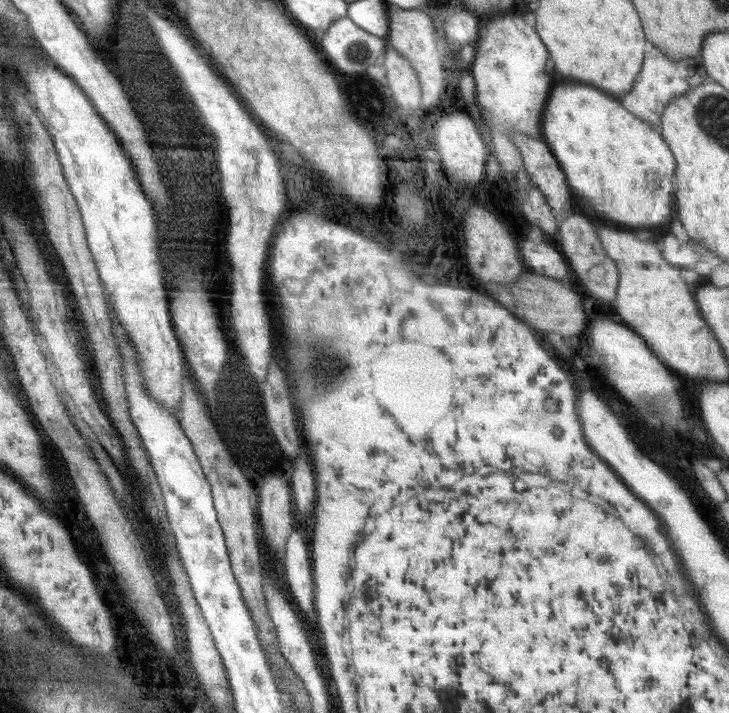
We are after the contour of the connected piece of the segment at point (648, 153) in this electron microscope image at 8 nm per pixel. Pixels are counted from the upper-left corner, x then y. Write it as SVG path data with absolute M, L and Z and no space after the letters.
M560 82L558 86L554 86L553 90L549 94L548 102L545 106L543 118L542 118L542 139L548 145L548 148L553 152L554 157L560 163L561 169L564 171L567 183L571 188L571 192L578 200L578 196L582 198L588 198L590 200L590 208L594 212L600 212L602 218L608 218L608 220L614 220L614 222L622 222L630 228L650 228L650 226L666 226L670 220L672 220L672 212L674 212L675 206L675 194L672 190L672 180L676 174L677 160L674 160L672 151L668 148L669 143L664 142L665 137L660 136L650 123L644 122L641 118L638 118L633 112L631 112L621 101L620 98L615 98L613 95L609 95L598 87L589 84L580 84L580 82Z

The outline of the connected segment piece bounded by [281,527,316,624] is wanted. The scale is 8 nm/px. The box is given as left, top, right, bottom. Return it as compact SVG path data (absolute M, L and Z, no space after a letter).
M300 528L299 530L294 530L294 532L292 533L292 536L289 537L288 540L288 544L286 545L285 548L285 553L284 555L282 555L282 574L281 576L284 578L284 580L286 581L286 586L289 587L289 591L290 594L294 594L294 602L298 602L298 610L302 610L302 614L306 614L306 620L308 620L308 622L310 622L310 624L314 624L314 622L316 622L316 612L314 612L314 602L312 602L312 600L314 600L314 582L312 582L312 562L310 562L310 550L308 550L308 546L306 546L306 542L304 542L304 538L302 538L302 534L300 534Z

